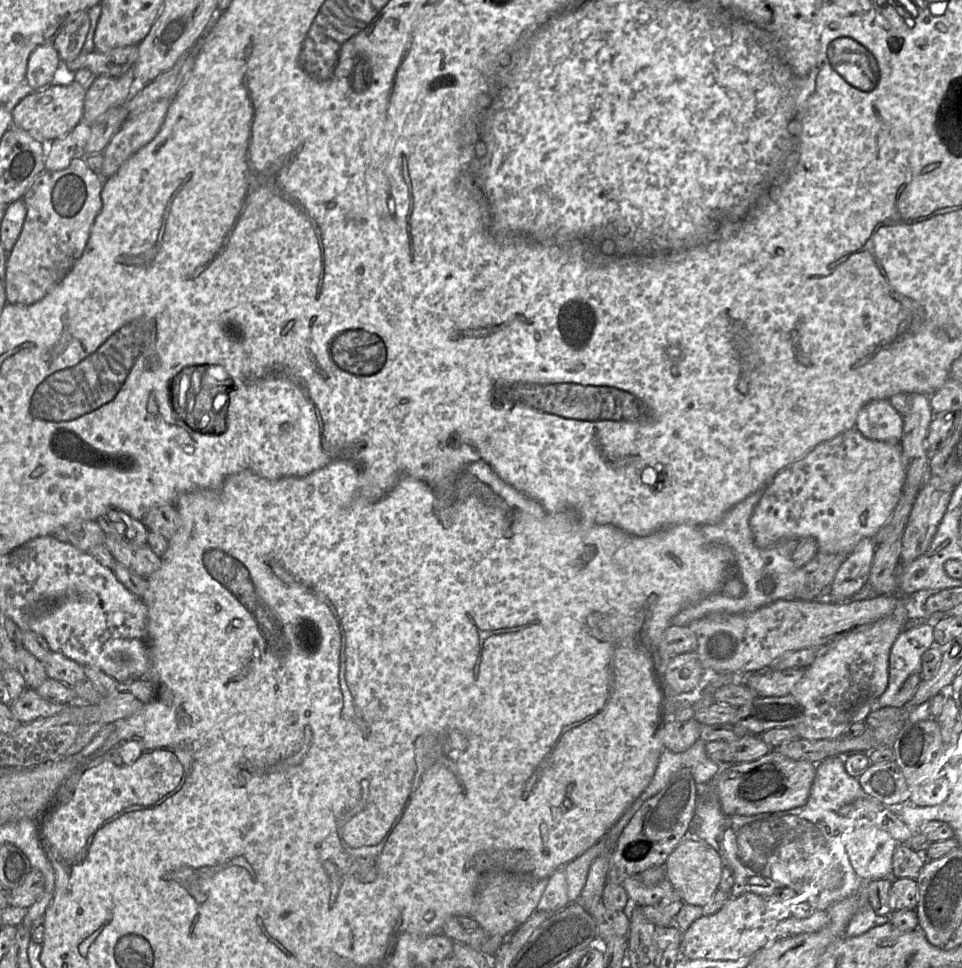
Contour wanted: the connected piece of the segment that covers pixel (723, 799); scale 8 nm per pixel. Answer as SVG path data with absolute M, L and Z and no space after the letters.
M772 750L757 760L724 766L712 779L712 786L722 811L728 816L785 811L806 805L817 765L807 760L794 760Z

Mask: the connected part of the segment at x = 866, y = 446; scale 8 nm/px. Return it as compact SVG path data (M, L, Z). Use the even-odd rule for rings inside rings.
M849 430L823 442L780 471L764 488L750 518L750 529L758 547L806 537L814 538L818 551L845 557L865 538L873 538L892 515L905 484L902 449L899 443L885 443L865 438Z

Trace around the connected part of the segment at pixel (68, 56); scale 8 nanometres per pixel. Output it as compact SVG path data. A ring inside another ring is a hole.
M87 10L79 11L67 19L52 41L61 62L70 61L82 52L89 26Z

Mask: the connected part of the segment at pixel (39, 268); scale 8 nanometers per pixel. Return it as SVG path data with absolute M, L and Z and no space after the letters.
M75 156L64 170L45 169L34 179L23 196L27 214L22 231L7 257L7 303L31 305L40 301L74 267L102 209L103 183L102 176L95 174L81 156Z

